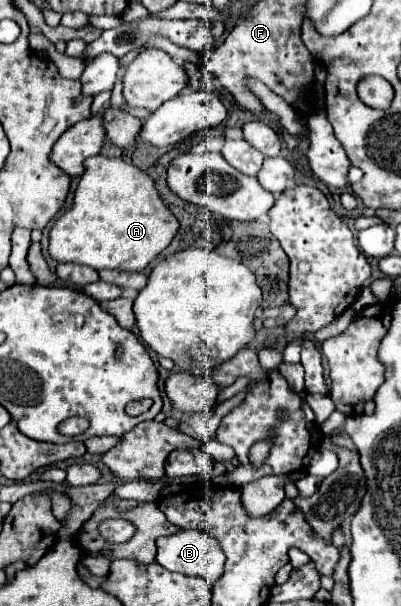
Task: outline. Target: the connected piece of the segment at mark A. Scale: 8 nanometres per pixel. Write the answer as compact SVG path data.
M92 156L86 160L86 172L82 174L74 206L64 212L50 230L50 256L56 262L72 262L72 264L86 264L94 270L124 270L124 272L142 272L164 248L170 246L178 232L178 220L164 206L158 190L154 188L152 178L142 172L140 168L120 160L120 158L106 158L106 156Z

